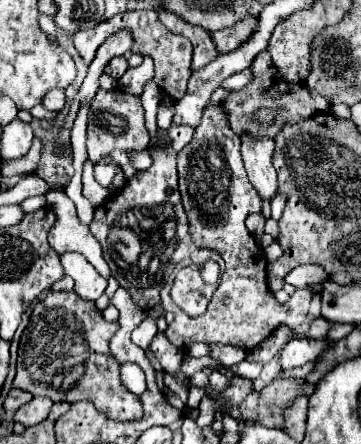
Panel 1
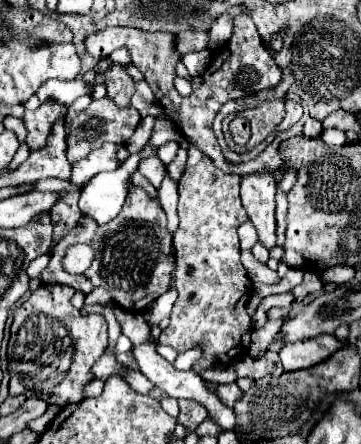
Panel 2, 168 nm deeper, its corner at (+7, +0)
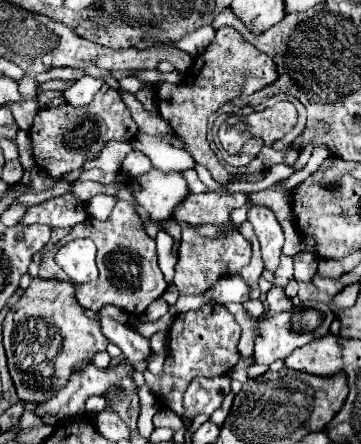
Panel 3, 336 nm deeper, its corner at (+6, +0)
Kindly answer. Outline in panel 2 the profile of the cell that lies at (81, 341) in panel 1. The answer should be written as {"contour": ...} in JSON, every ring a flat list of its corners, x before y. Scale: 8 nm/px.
{"contour":[[41,284,31,296,15,310,9,338,9,392,11,396,25,394,27,398,41,398,49,404,67,406,83,398,83,386,91,380,91,366,107,346,107,322,103,316,83,316,73,308,71,298,75,288,65,284]]}

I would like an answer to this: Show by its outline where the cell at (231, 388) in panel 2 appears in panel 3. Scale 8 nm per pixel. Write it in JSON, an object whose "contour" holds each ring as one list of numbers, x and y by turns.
{"contour":[[230,392,226,398,224,398,224,402,222,402,222,406,210,416,210,422,214,422,216,426,220,426,224,420,226,420,226,416,228,416,228,412,230,412,230,408,232,408,232,400,234,400,235,395]]}

